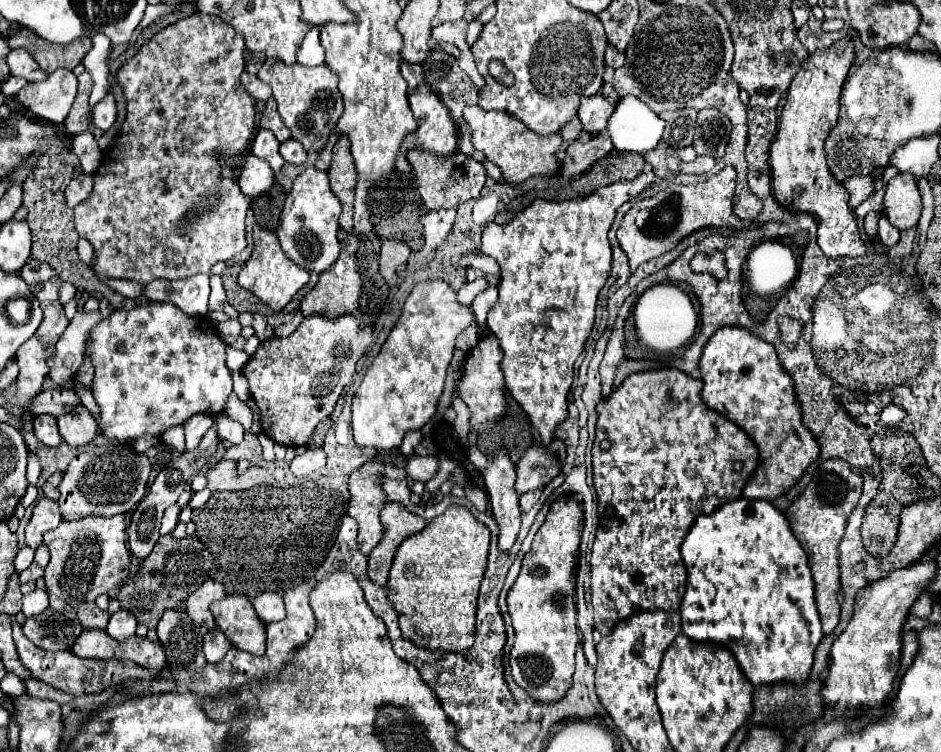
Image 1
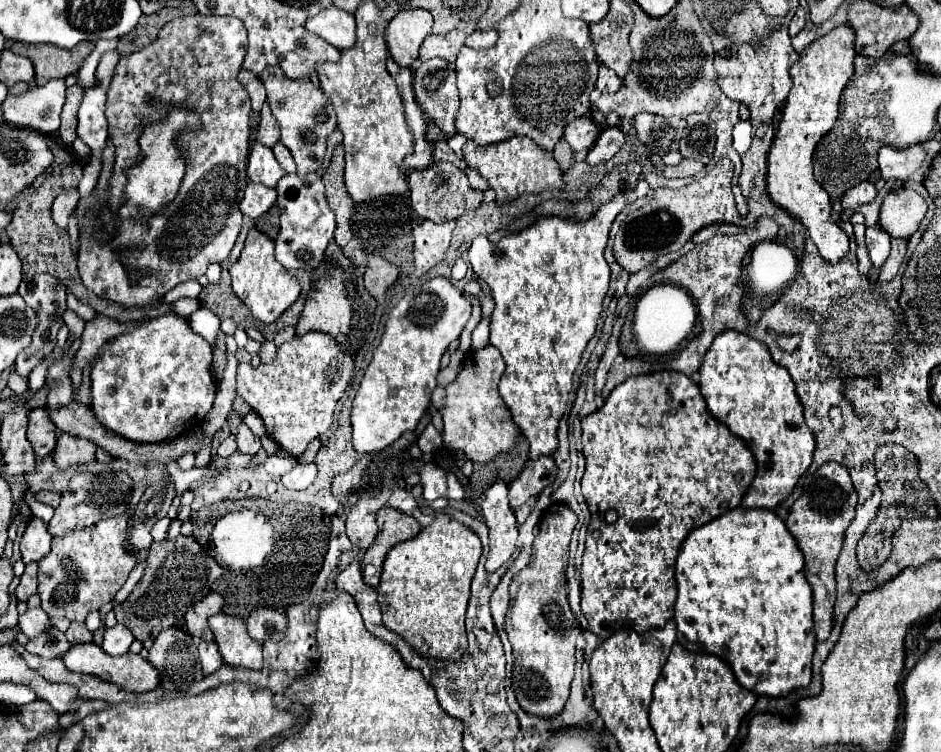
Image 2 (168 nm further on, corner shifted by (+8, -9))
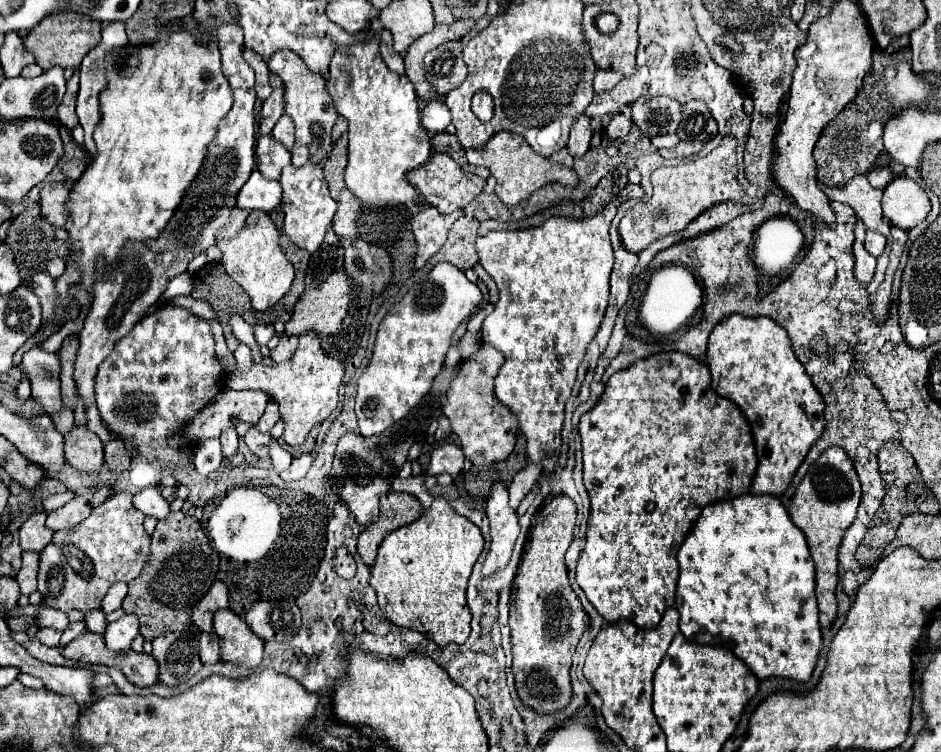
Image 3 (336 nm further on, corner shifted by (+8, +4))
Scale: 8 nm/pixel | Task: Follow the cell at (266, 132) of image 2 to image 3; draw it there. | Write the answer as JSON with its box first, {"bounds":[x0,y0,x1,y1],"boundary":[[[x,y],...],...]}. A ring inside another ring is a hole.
{"bounds":[259,74,283,134],"boundary":[[[271,74],[269,78],[271,82],[271,96],[263,102],[263,110],[261,110],[261,124],[259,124],[259,134],[269,134],[275,126],[275,122],[283,116],[283,84],[279,80],[279,76]]]}

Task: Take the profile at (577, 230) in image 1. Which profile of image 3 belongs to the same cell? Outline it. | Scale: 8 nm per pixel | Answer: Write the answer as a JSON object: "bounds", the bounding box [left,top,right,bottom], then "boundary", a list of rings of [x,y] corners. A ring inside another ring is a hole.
{"bounds":[477,198,621,472],"boundary":[[[621,198],[611,200],[603,212],[593,218],[571,220],[553,216],[537,228],[527,230],[491,230],[477,238],[479,264],[495,280],[501,298],[495,310],[483,322],[483,342],[489,342],[505,354],[505,364],[495,378],[497,398],[515,412],[519,430],[527,438],[527,454],[533,462],[541,464],[545,472],[551,472],[561,452],[561,428],[563,408],[575,384],[577,366],[585,356],[587,344],[599,330],[601,318],[609,298],[609,274],[613,268],[613,250],[609,242],[609,226],[617,212]]]}

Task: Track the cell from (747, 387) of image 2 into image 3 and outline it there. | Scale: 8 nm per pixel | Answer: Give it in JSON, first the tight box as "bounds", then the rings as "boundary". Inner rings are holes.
{"bounds":[707,314,825,494],"boundary":[[[731,314],[709,336],[707,366],[713,390],[737,404],[751,426],[759,456],[751,494],[783,494],[825,428],[823,398],[795,358],[787,332],[767,316],[743,318]]]}

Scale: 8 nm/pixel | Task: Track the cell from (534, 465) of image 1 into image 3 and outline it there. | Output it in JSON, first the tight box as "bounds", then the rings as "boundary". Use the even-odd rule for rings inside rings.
{"bounds":[509,462,543,508],"boundary":[[[529,462],[523,470],[519,470],[513,478],[513,482],[509,484],[509,496],[511,496],[511,508],[517,508],[519,502],[527,496],[527,492],[531,490],[531,486],[537,482],[537,478],[541,476],[543,468],[541,464],[535,464],[535,462]]]}

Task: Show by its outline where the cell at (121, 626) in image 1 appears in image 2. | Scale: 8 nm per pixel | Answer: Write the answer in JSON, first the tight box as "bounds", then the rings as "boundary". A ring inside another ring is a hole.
{"bounds":[103,625,135,655],"boundary":[[[115,625],[111,629],[105,629],[105,639],[103,639],[103,649],[109,655],[125,655],[129,651],[129,645],[135,641],[133,633],[125,625]]]}

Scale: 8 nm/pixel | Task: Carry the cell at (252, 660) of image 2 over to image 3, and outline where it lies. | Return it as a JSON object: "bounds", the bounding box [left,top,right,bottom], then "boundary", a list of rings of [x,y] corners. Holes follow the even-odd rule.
{"bounds":[213,610,263,668],"boundary":[[[219,610],[213,616],[213,630],[221,640],[221,660],[257,668],[263,656],[263,638],[255,636],[233,610]]]}

